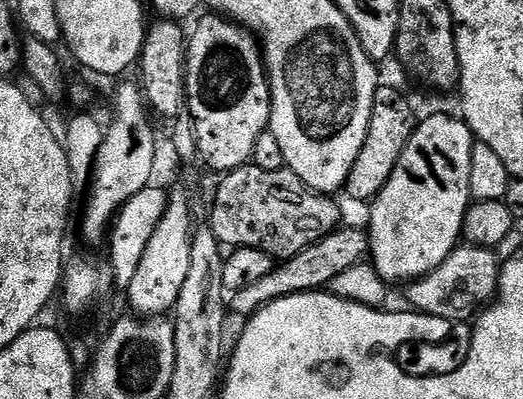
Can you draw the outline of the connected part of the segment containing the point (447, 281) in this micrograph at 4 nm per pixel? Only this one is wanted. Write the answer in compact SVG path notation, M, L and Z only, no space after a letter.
M468 243L458 244L453 253L447 255L447 259L443 259L439 267L435 267L435 271L408 286L409 301L413 304L410 306L416 312L438 317L447 323L465 321L469 316L472 318L497 292L497 255L492 249L480 249L479 246Z

